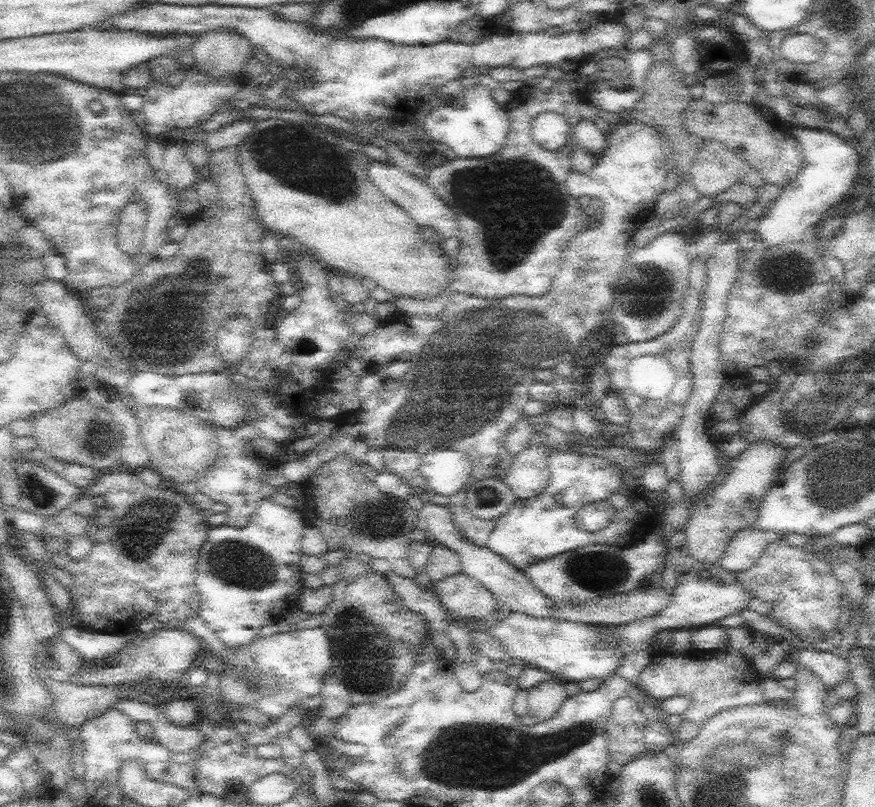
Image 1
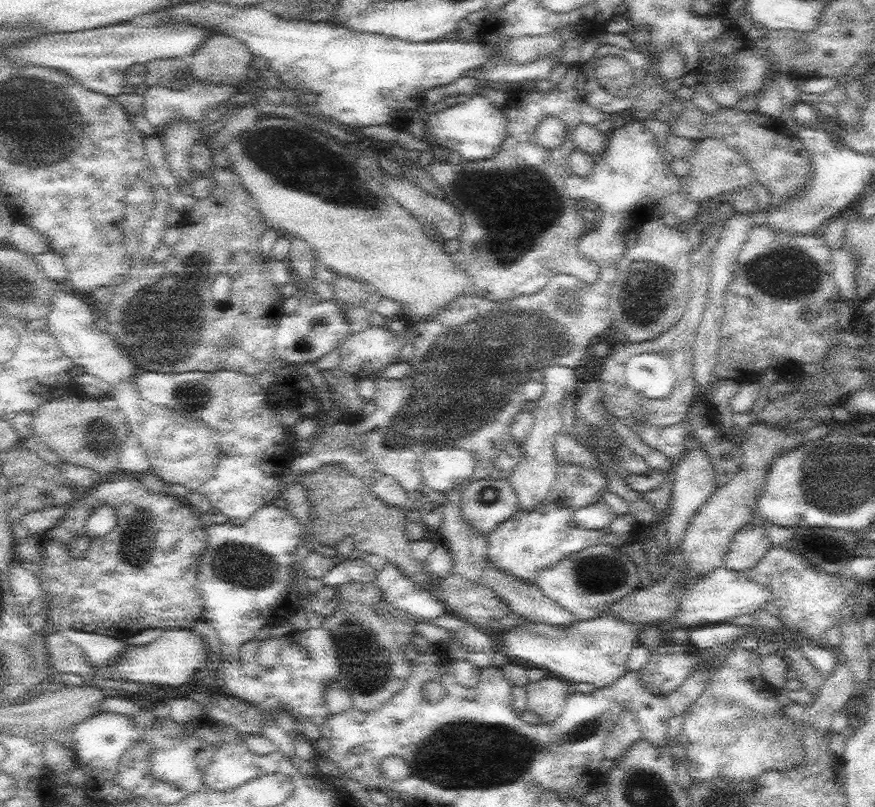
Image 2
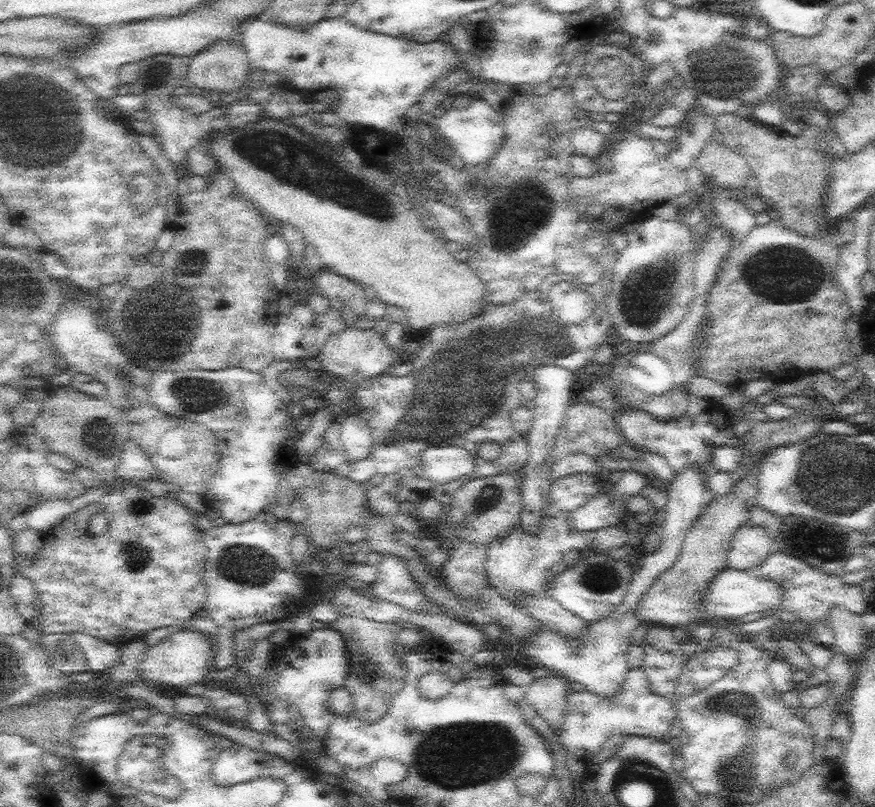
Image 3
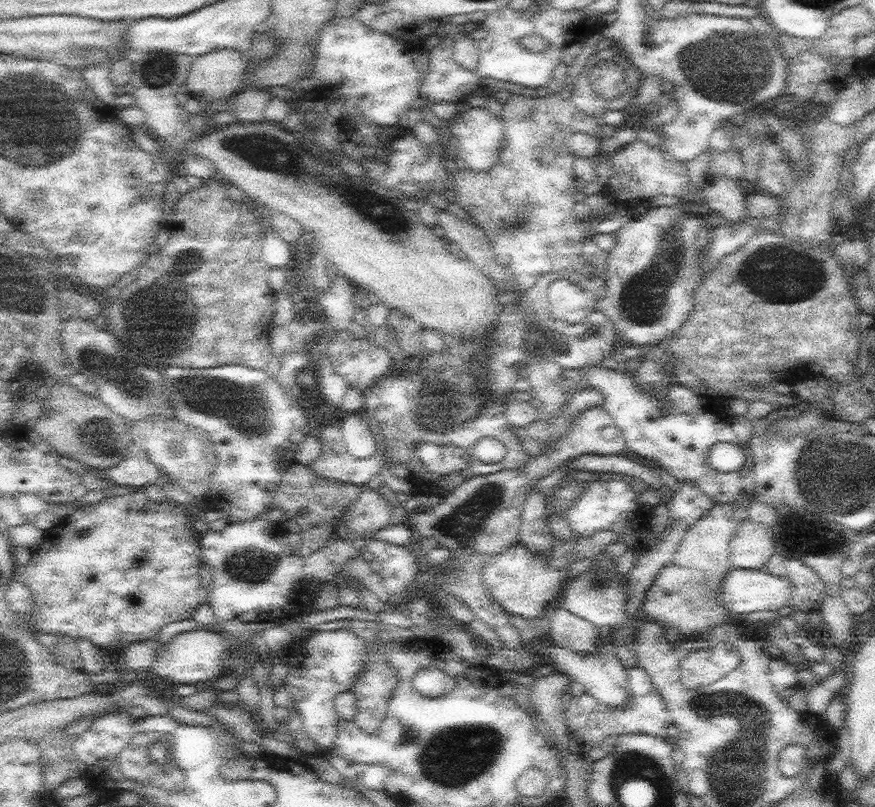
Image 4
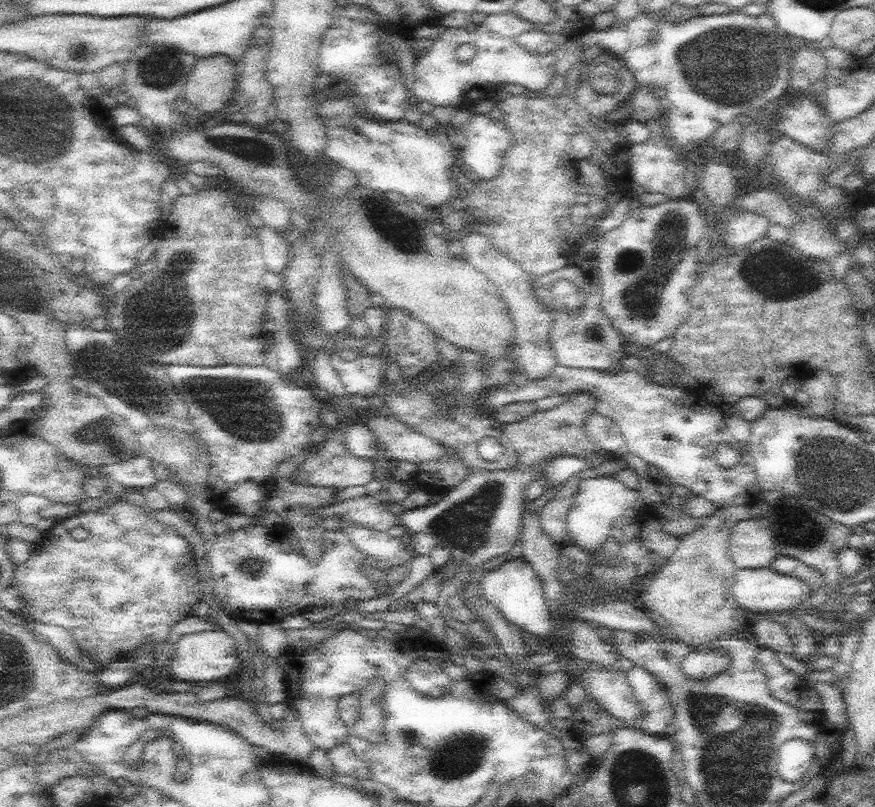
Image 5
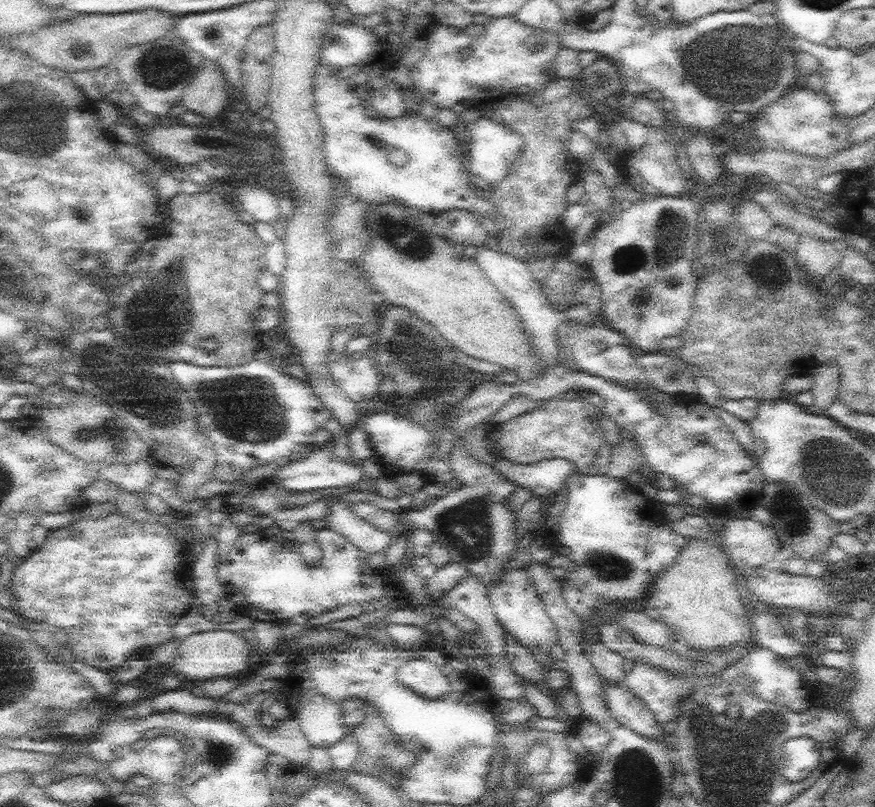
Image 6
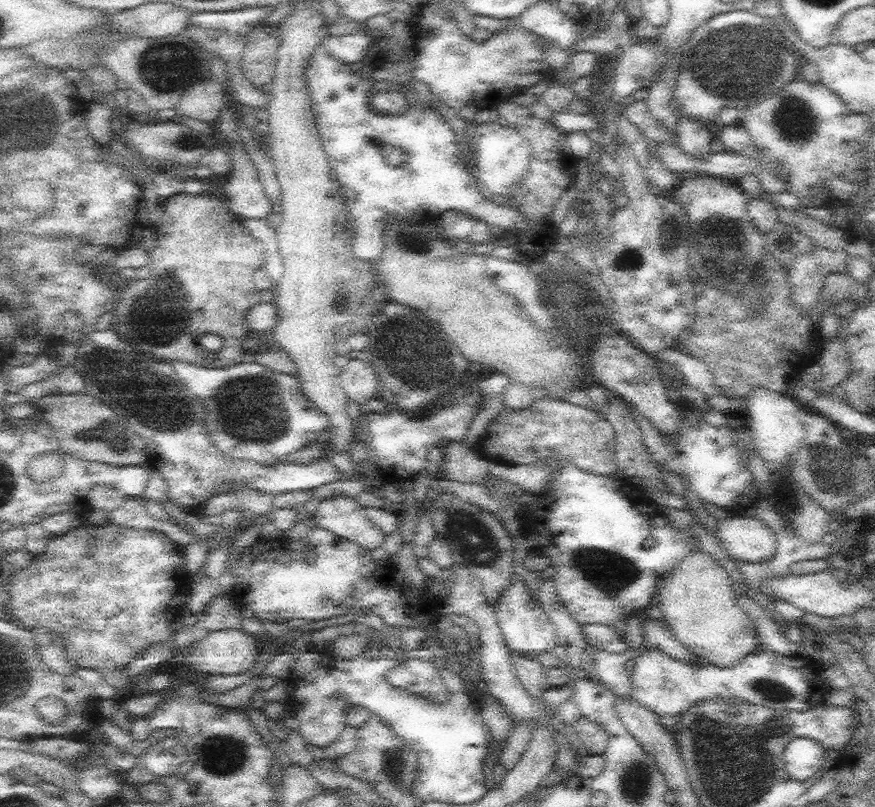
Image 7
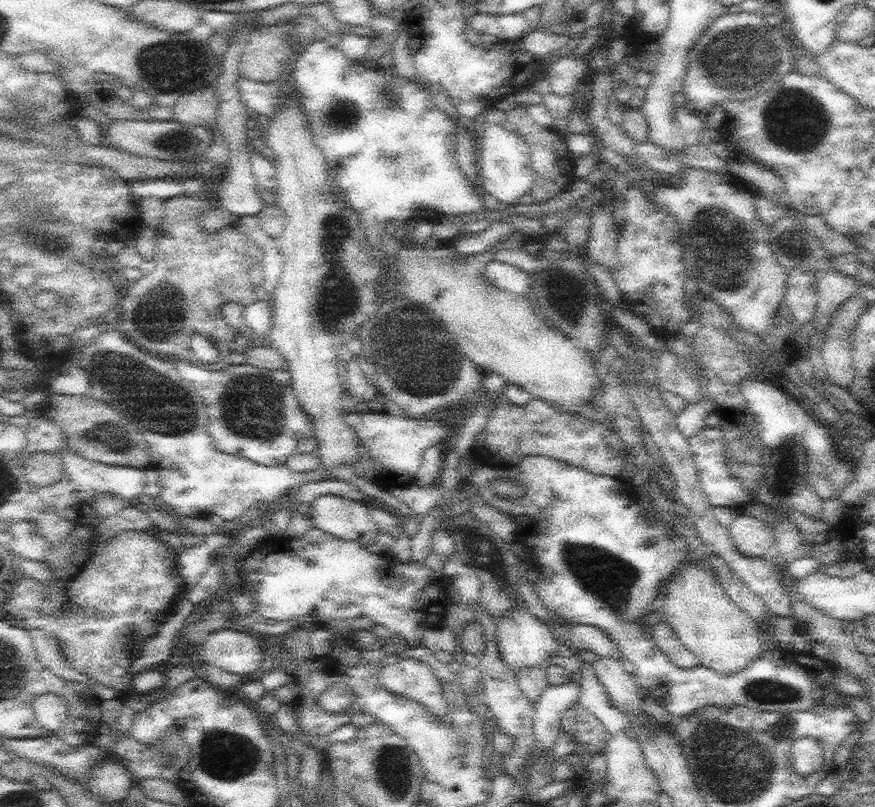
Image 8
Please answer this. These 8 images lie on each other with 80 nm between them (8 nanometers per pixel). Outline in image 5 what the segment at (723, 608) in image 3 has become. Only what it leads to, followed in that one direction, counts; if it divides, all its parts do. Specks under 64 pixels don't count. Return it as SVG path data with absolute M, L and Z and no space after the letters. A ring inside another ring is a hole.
M770 567L760 569L738 569L733 582L733 597L742 609L752 617L760 614L773 614L775 611L788 612L802 602L806 602L811 595L811 588L798 577L778 574Z

